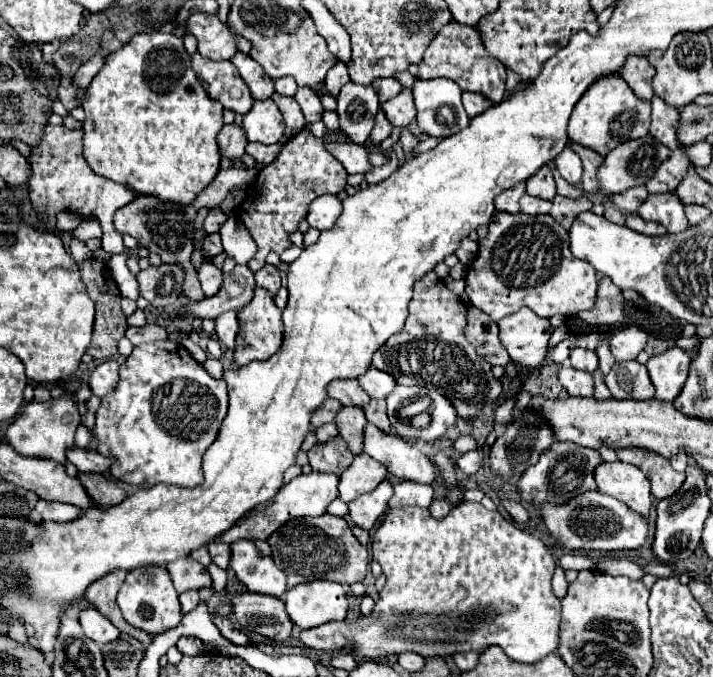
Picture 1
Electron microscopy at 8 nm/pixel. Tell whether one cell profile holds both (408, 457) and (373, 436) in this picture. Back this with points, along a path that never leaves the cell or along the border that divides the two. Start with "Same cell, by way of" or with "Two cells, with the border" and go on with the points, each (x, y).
Same cell, by way of (389, 450)

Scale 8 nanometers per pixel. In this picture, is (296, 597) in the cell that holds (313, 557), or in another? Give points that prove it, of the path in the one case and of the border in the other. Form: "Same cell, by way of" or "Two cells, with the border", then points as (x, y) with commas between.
Two cells, with the border (286, 590), (294, 588), (297, 584), (324, 579), (338, 582), (348, 588)

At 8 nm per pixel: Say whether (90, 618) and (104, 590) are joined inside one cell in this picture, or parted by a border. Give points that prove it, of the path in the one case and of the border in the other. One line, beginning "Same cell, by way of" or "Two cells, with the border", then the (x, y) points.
Two cells, with the border (90, 605), (93, 605), (97, 610), (99, 610), (99, 612), (101, 612), (101, 614), (104, 614), (119, 629), (120, 634)

